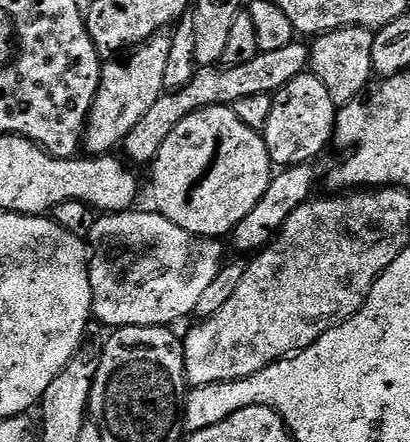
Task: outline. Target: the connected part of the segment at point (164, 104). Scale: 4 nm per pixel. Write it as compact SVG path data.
M293 40L290 44L286 44L286 48L278 48L274 52L261 50L258 56L254 56L254 60L246 64L206 66L197 69L190 84L186 84L180 90L161 94L154 108L150 108L150 112L146 112L146 116L142 116L142 120L138 120L134 128L130 128L130 136L126 136L122 143L122 151L124 150L125 154L123 157L133 167L151 167L152 161L158 156L158 148L162 148L162 143L166 141L166 136L170 136L170 132L174 132L174 128L178 128L178 124L182 124L186 116L207 106L232 106L238 100L242 100L242 96L275 95L277 90L290 84L290 80L305 73L311 60L312 51L309 43L304 40Z

